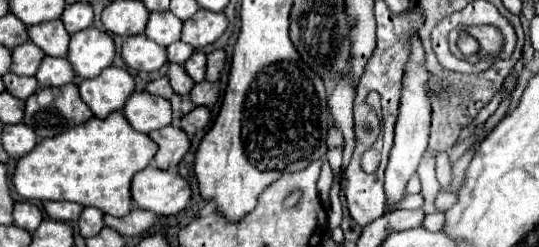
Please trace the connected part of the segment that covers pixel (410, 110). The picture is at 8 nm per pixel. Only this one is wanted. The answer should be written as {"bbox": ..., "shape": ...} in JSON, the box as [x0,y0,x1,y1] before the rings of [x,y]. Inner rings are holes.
{"bbox":[386,34,430,208],"shape":[[[412,34],[410,40],[410,58],[404,68],[404,78],[402,78],[402,98],[400,98],[400,112],[394,128],[394,146],[390,152],[390,162],[386,168],[386,194],[388,194],[388,208],[394,206],[402,196],[404,196],[404,186],[410,180],[412,174],[416,174],[416,168],[420,164],[420,158],[428,146],[428,130],[430,130],[430,98],[428,98],[428,88],[426,82],[430,78],[426,66],[426,54],[422,48],[422,42],[418,34]]]}

